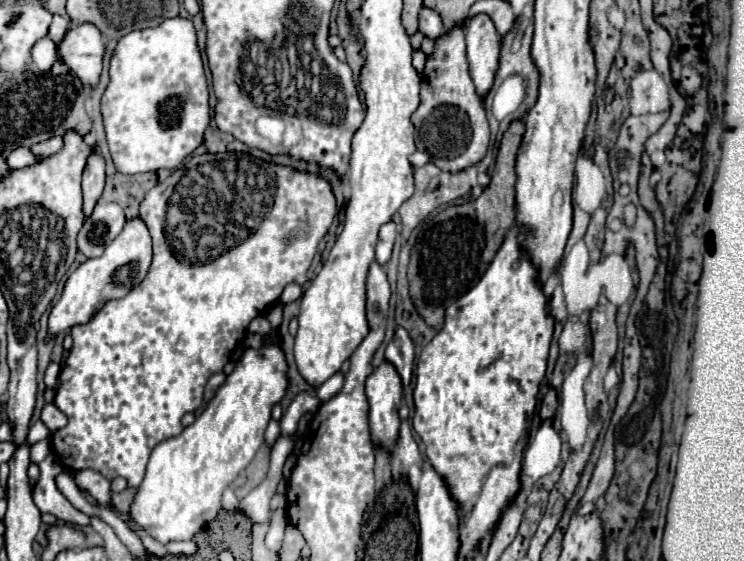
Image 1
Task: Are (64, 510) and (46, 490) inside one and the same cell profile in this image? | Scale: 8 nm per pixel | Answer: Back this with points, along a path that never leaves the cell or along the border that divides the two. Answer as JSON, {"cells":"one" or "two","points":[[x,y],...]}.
{"cells":"one","points":[[56,499]]}

